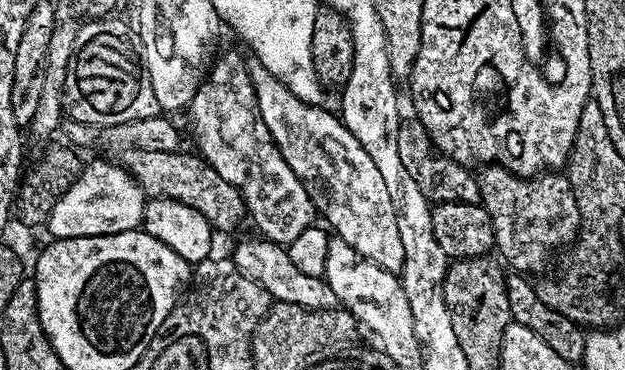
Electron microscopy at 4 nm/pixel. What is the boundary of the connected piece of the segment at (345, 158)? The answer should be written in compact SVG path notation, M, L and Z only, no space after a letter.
M255 61L252 64L249 76L251 87L255 91L255 109L259 112L261 121L265 121L281 157L285 157L289 169L293 169L293 173L297 173L297 177L305 185L318 214L327 218L326 226L331 226L335 230L334 234L353 247L360 257L373 261L388 271L398 272L403 266L403 246L401 237L395 233L395 206L389 197L389 189L385 189L381 172L377 170L377 165L373 165L369 153L365 153L361 141L357 141L357 137L349 133L338 114L330 115L329 112L322 111L322 106L303 103L276 75L269 73L269 69L265 69L262 63Z

